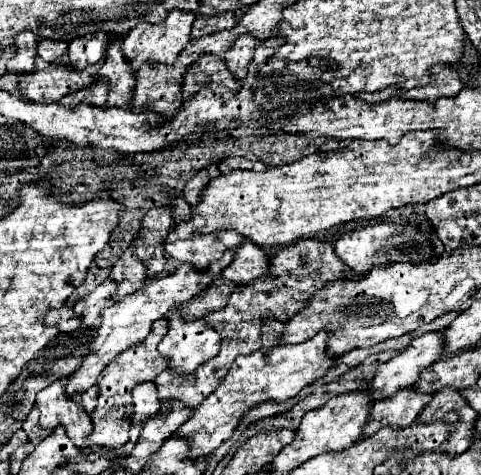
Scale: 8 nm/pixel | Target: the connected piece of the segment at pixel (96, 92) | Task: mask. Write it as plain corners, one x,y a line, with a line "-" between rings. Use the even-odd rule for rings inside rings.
97,75
89,87
83,87
79,91
65,95
61,99
61,103
65,103
67,107
71,107
73,103
93,103
93,105
103,107
107,103
107,95
109,95
109,81
105,77

